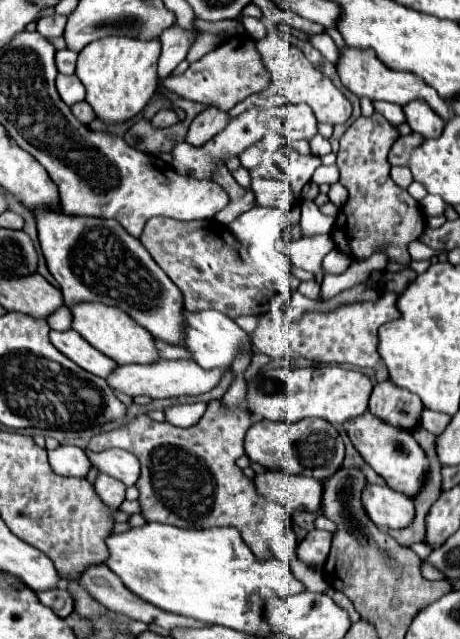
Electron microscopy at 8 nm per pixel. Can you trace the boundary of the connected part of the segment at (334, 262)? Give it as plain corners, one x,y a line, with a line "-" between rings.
332,249
324,261
322,261
322,273
324,275
338,275
340,271
346,271
350,267
350,259
346,255
342,255
342,251
338,249

